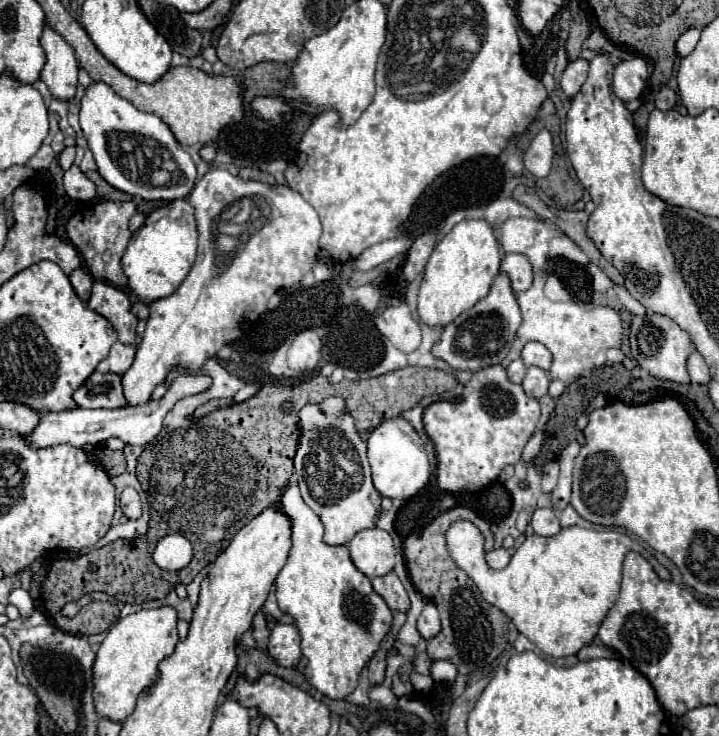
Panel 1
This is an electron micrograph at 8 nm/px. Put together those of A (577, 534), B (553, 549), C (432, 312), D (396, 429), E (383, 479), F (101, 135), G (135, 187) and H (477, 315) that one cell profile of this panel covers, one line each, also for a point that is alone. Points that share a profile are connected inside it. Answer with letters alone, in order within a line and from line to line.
A B
C
D E
F G
H

